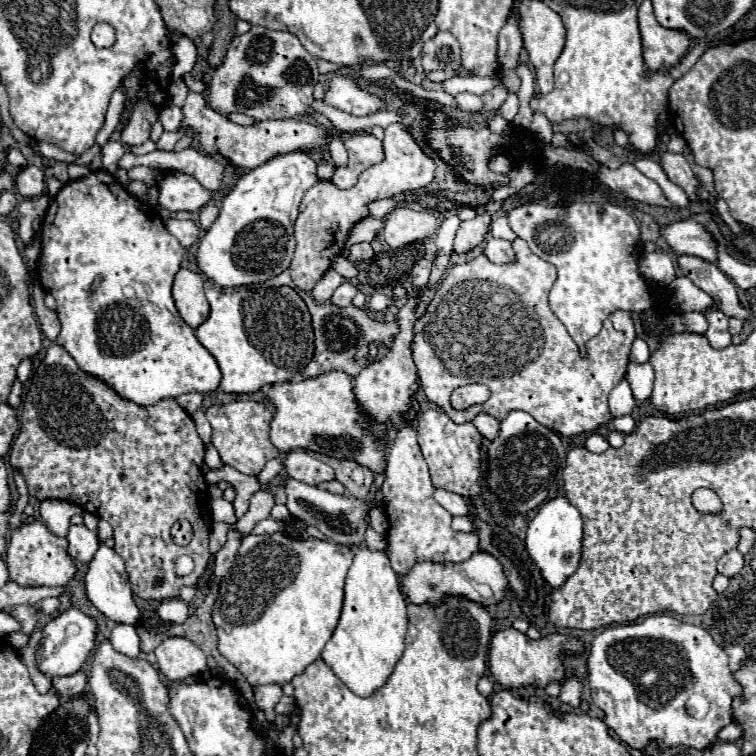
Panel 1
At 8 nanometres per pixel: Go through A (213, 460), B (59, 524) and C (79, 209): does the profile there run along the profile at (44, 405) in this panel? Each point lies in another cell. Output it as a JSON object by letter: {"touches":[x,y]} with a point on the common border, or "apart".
{"A":{"touches":[204,454]},"B":{"touches":[66,500]},"C":{"touches":[105,382]}}

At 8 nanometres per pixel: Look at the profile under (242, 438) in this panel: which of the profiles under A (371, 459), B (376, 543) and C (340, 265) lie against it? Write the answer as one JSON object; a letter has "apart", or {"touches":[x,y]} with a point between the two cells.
{"A":{"touches":[269,426]},"B":"apart","C":"apart"}

